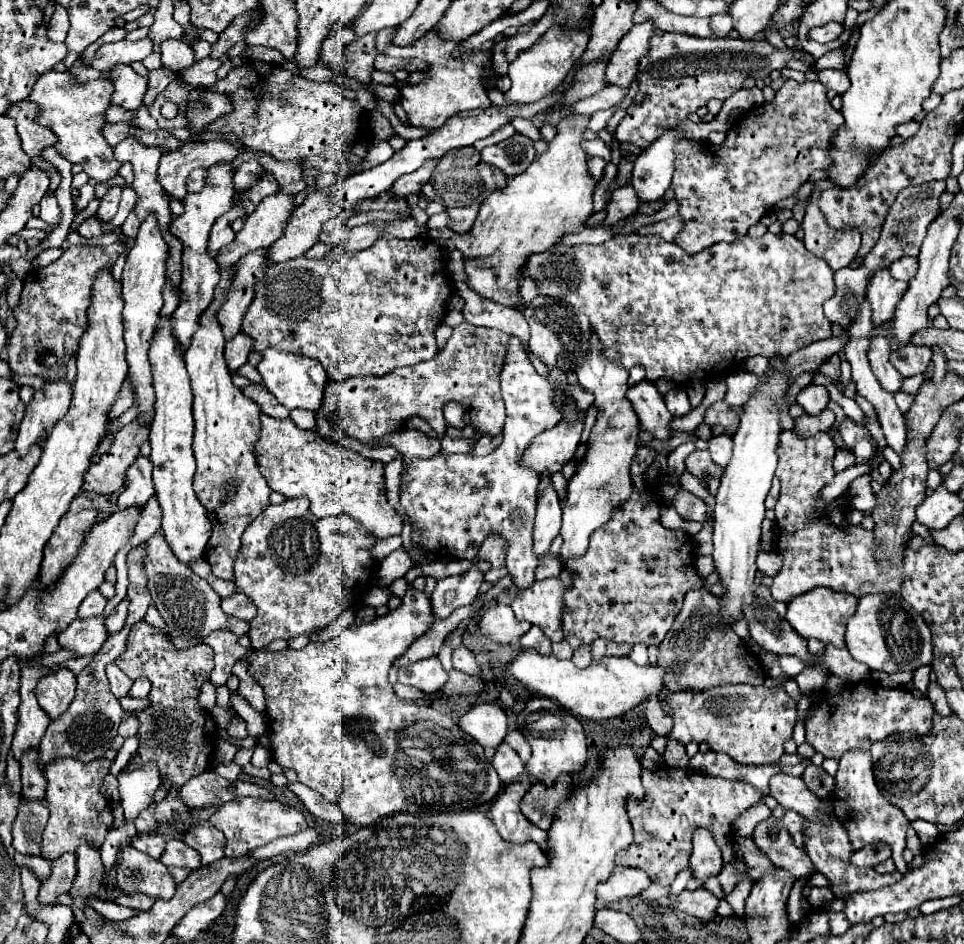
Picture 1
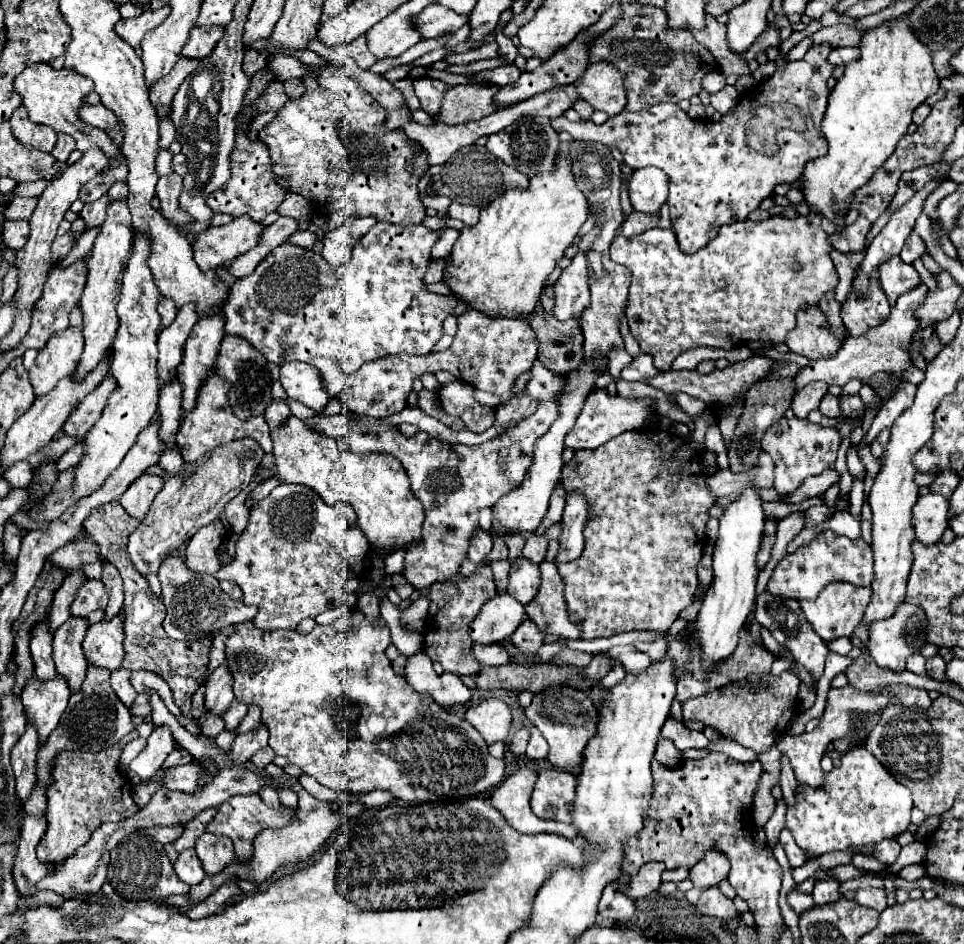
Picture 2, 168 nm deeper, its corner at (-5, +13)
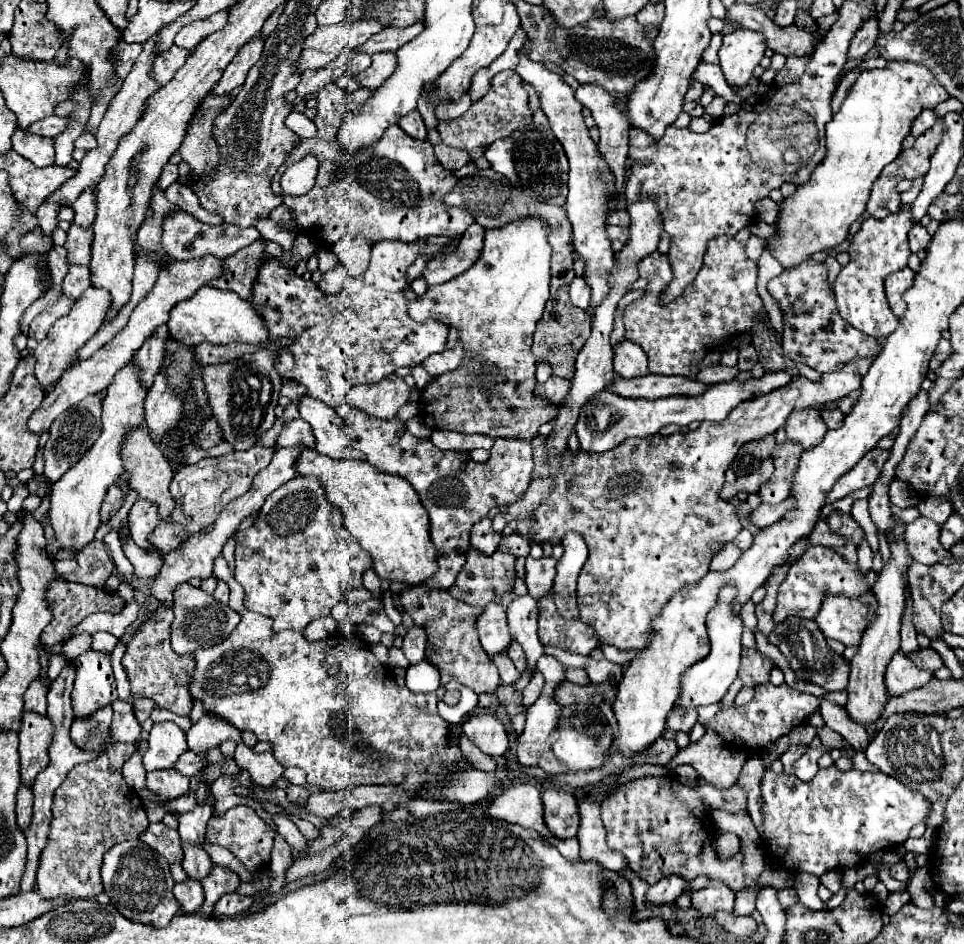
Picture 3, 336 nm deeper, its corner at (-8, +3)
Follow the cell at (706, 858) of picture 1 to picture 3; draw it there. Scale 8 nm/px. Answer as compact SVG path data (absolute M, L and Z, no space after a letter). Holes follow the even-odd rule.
M711 879L709 885L701 891L691 893L691 905L705 917L711 917L715 911L733 911L735 893L723 883Z

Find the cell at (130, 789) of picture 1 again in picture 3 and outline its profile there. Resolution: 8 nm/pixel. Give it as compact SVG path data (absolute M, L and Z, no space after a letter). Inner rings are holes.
M173 721L155 723L149 731L149 749L143 753L143 765L147 771L169 769L175 765L181 753L187 751L185 731Z

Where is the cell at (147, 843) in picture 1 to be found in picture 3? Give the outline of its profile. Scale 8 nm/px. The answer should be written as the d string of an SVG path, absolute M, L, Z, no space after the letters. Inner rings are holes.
M163 823L149 825L149 829L141 835L141 841L147 843L151 849L155 849L159 855L163 855L169 865L183 861L183 847L179 833L175 829L165 827Z

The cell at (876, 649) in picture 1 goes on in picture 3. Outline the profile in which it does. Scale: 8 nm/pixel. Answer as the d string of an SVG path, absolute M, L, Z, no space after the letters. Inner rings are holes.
M897 653L885 673L885 683L887 683L887 691L891 697L895 695L905 695L913 689L919 689L923 685L927 685L931 679L929 671L923 671L919 667L915 667L903 653Z

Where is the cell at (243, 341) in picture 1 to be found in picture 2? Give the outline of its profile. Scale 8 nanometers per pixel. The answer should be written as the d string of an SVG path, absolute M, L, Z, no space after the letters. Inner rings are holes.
M226 335L222 339L222 347L216 357L216 371L224 379L234 383L234 389L230 393L230 405L240 419L248 419L256 413L264 413L266 405L272 401L272 395L270 395L272 377L270 377L270 371L264 369L264 363L266 359L260 357L260 353L256 353L256 349L252 349L252 345L248 345L244 337Z

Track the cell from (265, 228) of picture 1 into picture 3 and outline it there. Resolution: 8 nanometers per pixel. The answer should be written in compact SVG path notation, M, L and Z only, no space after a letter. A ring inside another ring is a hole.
M207 255L203 259L191 259L187 263L173 263L173 261L167 263L165 269L159 273L153 289L133 309L133 313L129 317L129 323L107 345L103 345L99 351L95 351L89 359L77 361L75 367L67 369L61 375L57 387L43 399L41 407L29 419L31 431L41 435L43 429L51 427L51 423L53 423L53 419L57 415L61 415L63 411L67 411L67 407L75 407L75 403L79 403L87 395L93 395L93 393L99 393L99 391L107 389L109 383L113 381L115 373L119 369L123 369L133 359L135 351L145 343L145 339L151 337L157 327L161 327L161 325L165 325L169 321L169 313L175 307L175 303L191 299L195 295L195 291L207 283L207 279L215 279L215 275L219 275L219 267L223 267L221 259L215 259L213 255Z

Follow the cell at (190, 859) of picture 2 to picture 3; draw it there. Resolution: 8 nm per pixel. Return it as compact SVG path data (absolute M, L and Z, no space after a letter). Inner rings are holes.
M191 879L173 887L173 895L181 905L181 913L195 913L203 903L201 883L191 883Z

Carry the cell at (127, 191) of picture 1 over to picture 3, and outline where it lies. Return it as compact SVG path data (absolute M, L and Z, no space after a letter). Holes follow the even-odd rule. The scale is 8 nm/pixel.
M53 283L51 289L42 297L42 299L38 299L27 308L20 322L21 331L24 335L28 334L29 325L32 319L42 311L47 310L54 305L58 301L60 293L61 287Z

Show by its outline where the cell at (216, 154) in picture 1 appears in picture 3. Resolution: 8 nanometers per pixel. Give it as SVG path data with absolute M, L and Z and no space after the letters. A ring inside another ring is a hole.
M177 211L171 213L165 223L163 223L163 249L167 251L167 255L175 261L189 261L189 259L201 259L205 255L215 255L219 259L225 259L229 255L233 255L235 251L251 245L253 241L257 241L259 233L255 227L247 227L241 229L233 223L221 223L221 225L205 225L201 221L197 221L193 215L185 213L185 211Z

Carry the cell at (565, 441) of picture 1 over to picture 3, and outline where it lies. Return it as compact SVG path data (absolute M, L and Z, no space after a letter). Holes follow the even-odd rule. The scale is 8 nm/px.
M775 371L775 373L765 373L759 379L747 379L747 381L727 381L727 383L713 383L709 385L701 395L687 397L667 397L667 399L625 399L609 391L599 391L599 395L593 395L589 403L581 409L579 419L575 423L575 431L579 437L579 445L583 451L593 451L593 453L603 453L619 443L623 443L629 437L649 437L655 435L661 427L665 425L677 425L677 427L687 427L693 421L713 421L719 423L723 421L733 407L737 407L741 401L747 401L751 397L759 397L765 393L771 393L779 387L785 387L793 381L793 375L787 375L787 371Z

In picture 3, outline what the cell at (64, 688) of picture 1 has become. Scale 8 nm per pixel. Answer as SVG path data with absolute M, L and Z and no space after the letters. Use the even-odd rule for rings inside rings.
M23 713L19 729L21 783L33 785L37 773L47 767L47 747L51 741L51 721L45 715Z

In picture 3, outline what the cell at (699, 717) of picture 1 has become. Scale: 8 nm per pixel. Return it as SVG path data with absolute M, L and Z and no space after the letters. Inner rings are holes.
M757 685L755 697L741 707L731 707L725 711L719 711L711 721L709 727L719 733L727 743L735 743L741 749L749 747L767 747L769 743L777 741L781 735L787 735L791 729L801 725L807 717L819 711L819 699L807 693L799 693L791 689L789 685Z

